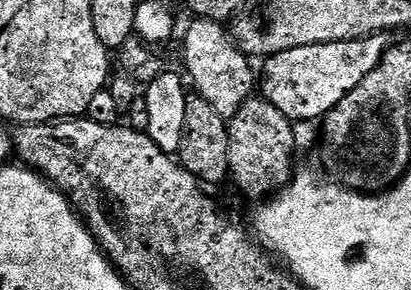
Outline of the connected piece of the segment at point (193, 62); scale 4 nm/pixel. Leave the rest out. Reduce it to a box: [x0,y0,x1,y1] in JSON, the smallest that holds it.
[185,20,253,120]

